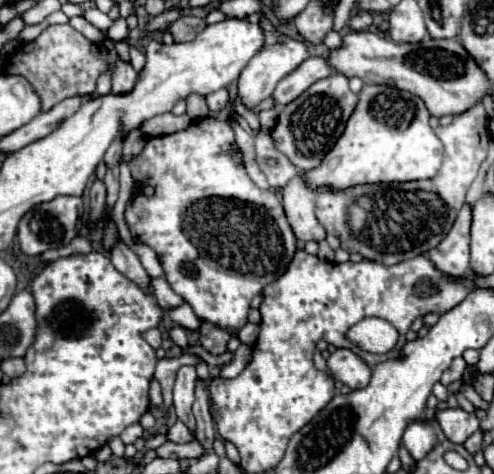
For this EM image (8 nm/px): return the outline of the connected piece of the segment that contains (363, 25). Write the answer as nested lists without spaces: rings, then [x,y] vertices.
[[[360,11],[356,17],[350,19],[348,25],[350,25],[352,29],[356,29],[356,31],[364,31],[364,29],[368,29],[368,27],[372,25],[372,21],[374,21],[374,17],[372,17],[370,11]]]

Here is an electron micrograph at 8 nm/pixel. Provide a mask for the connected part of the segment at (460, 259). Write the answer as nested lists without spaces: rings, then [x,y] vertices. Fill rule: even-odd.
[[[464,205],[462,211],[458,213],[450,233],[442,239],[442,243],[434,251],[428,251],[428,259],[446,277],[462,279],[468,275],[470,219],[472,219],[472,211],[468,205]]]

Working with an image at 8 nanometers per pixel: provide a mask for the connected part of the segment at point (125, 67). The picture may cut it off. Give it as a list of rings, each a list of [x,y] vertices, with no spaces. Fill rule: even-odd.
[[[118,57],[112,71],[112,93],[128,93],[134,87],[136,77],[138,73],[134,71],[132,63]]]

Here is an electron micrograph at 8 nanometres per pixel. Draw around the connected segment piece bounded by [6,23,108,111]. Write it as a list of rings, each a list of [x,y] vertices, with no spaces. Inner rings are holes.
[[[66,25],[46,27],[34,41],[22,45],[6,65],[8,75],[22,75],[30,81],[42,101],[42,111],[50,111],[68,97],[90,97],[96,91],[96,79],[108,69],[100,47],[88,41],[80,31]]]

